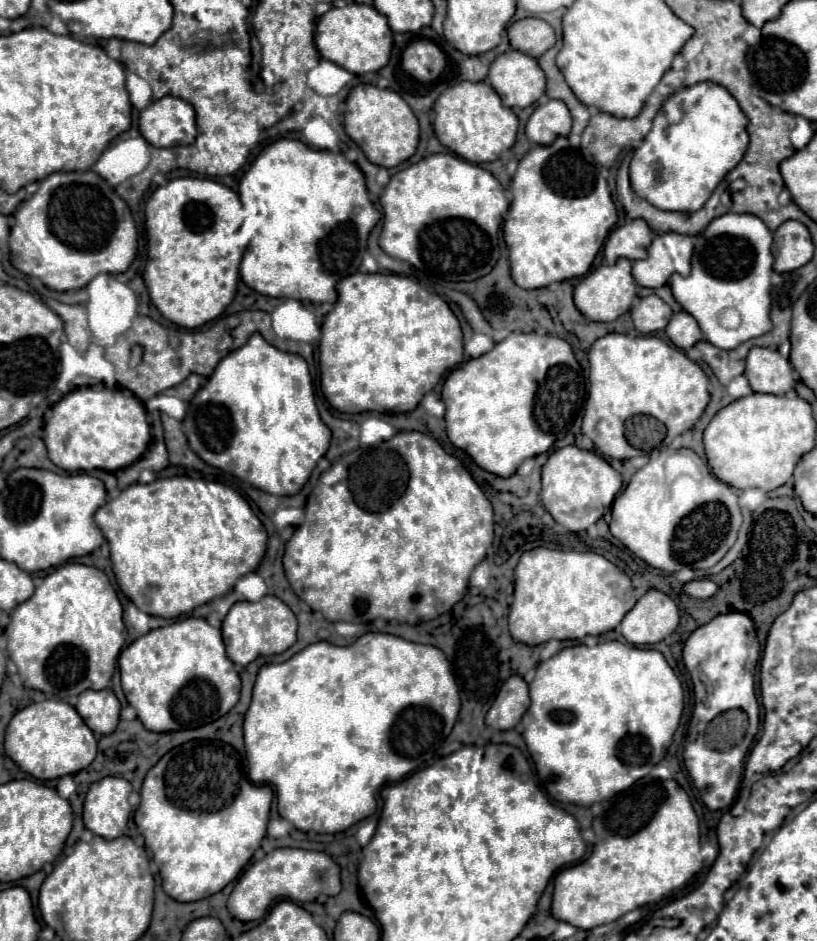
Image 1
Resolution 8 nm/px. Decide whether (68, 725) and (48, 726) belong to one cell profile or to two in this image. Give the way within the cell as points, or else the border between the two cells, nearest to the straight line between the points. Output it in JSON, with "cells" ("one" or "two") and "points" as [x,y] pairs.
{"cells":"one","points":[[59,731]]}

